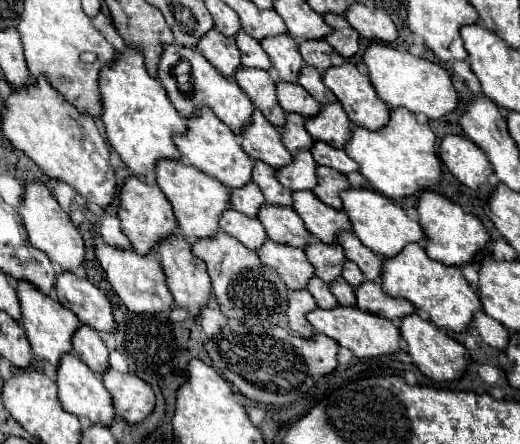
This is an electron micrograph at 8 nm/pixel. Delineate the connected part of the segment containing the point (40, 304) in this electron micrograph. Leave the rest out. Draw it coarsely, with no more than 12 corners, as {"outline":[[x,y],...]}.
{"outline":[[16,280],[34,358],[58,366],[78,318],[28,280]]}

